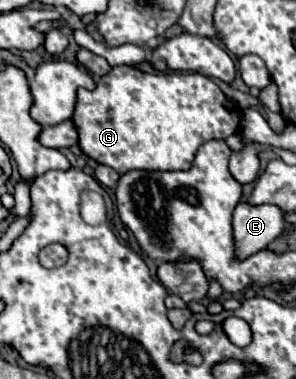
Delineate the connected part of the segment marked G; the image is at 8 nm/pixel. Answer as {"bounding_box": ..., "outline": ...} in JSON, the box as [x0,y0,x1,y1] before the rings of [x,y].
{"bounding_box":[72,66,240,174],"outline":[[[114,66],[96,82],[92,92],[86,88],[78,90],[72,120],[78,128],[80,148],[84,154],[100,164],[112,166],[118,174],[124,174],[130,170],[188,170],[196,150],[204,142],[226,140],[240,128],[240,110],[208,76],[194,72],[146,74],[134,66]]]}

